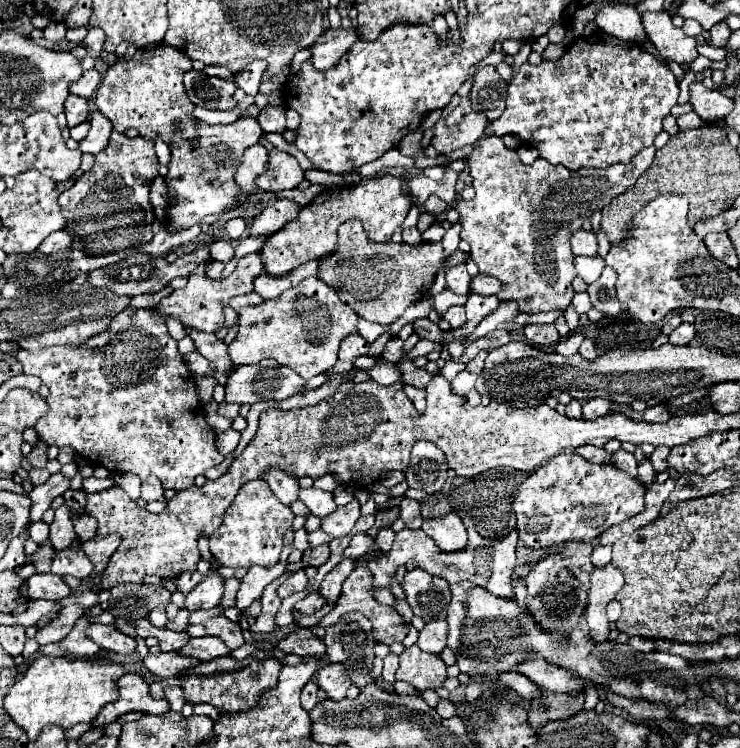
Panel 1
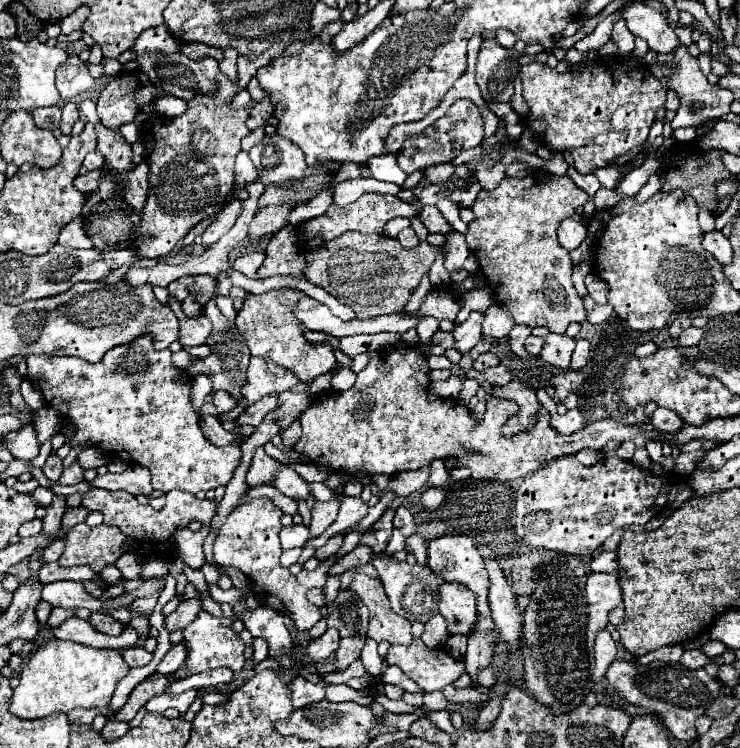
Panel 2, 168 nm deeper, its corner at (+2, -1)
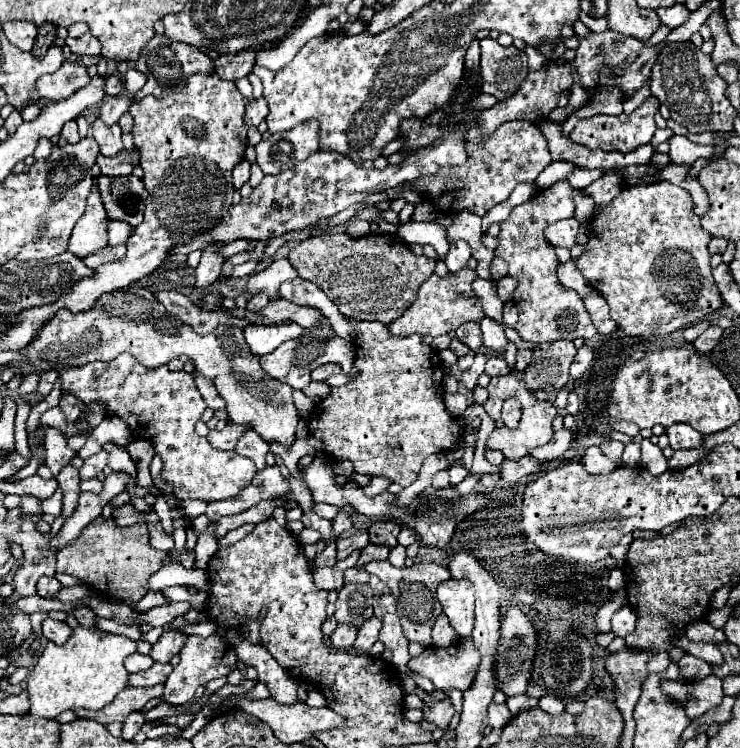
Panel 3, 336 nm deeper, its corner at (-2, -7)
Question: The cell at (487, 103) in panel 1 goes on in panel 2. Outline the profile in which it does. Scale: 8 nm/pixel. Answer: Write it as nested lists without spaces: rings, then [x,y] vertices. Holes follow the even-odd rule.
[[[485,39],[477,57],[477,85],[487,103],[509,101],[513,95],[513,81],[519,75],[519,59],[501,47],[495,39]]]

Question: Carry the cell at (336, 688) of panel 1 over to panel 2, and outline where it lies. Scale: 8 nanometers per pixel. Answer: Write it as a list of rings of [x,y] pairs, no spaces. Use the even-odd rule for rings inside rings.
[[[359,635],[341,639],[339,649],[337,649],[337,659],[335,659],[335,665],[339,667],[337,671],[347,669],[355,659],[359,659],[363,645],[365,645],[365,637],[359,637]]]

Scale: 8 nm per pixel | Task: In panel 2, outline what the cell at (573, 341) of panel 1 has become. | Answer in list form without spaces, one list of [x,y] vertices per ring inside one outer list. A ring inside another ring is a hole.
[[[551,333],[545,337],[545,345],[543,345],[539,357],[547,365],[553,365],[557,369],[567,369],[573,349],[575,349],[575,339],[571,339],[567,335],[553,335]]]

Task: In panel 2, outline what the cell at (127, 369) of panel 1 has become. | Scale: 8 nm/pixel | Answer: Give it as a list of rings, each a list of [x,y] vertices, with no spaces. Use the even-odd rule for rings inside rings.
[[[141,337],[129,345],[107,351],[101,363],[87,363],[77,357],[51,357],[51,355],[29,355],[27,357],[27,379],[35,383],[47,405],[67,417],[75,427],[75,437],[69,441],[71,447],[81,443],[99,443],[111,455],[119,455],[123,461],[143,465],[151,469],[151,485],[157,491],[169,493],[173,489],[199,493],[227,485],[241,463],[241,447],[227,445],[215,447],[209,443],[199,427],[199,417],[191,407],[191,377],[187,371],[177,369],[171,361],[171,351],[155,351],[149,337]]]

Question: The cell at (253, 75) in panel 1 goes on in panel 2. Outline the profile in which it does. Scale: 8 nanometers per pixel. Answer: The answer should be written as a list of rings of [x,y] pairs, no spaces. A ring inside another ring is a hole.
[[[231,47],[223,49],[223,61],[219,63],[219,69],[225,75],[235,75],[237,73],[237,51],[233,51]]]

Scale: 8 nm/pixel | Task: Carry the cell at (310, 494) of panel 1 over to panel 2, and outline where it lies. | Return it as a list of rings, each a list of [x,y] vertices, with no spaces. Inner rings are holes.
[[[281,465],[281,471],[277,471],[277,475],[273,475],[273,487],[277,487],[283,495],[291,497],[291,499],[309,499],[309,483],[303,481],[295,469]]]

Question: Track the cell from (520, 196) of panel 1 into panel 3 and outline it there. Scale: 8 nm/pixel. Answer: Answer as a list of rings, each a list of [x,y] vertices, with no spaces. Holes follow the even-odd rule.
[[[557,181],[549,189],[541,189],[529,201],[517,205],[509,219],[501,223],[501,231],[497,235],[499,247],[493,251],[497,259],[503,259],[509,265],[509,277],[517,279],[519,285],[513,293],[513,305],[519,311],[519,321],[515,331],[533,343],[545,343],[553,339],[593,339],[597,329],[587,313],[583,299],[573,291],[561,285],[557,277],[559,259],[555,255],[555,247],[547,241],[545,229],[561,219],[573,217],[573,187],[567,181]]]

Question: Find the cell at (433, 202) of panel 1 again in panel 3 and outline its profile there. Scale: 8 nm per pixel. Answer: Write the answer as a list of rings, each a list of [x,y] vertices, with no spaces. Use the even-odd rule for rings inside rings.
[[[431,221],[431,223],[405,223],[399,227],[397,235],[405,243],[419,243],[419,245],[431,245],[439,259],[443,261],[449,251],[449,239],[445,225]]]

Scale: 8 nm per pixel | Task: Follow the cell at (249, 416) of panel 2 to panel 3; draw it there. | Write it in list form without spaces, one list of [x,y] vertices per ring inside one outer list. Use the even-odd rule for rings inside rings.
[[[227,423],[227,427],[223,431],[209,431],[209,443],[217,449],[235,449],[237,437],[241,437],[247,431],[247,425],[235,425],[235,423]]]

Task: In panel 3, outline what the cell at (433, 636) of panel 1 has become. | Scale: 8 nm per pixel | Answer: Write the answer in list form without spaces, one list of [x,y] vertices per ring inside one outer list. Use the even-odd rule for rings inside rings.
[[[439,615],[435,625],[433,625],[433,641],[431,641],[431,645],[433,647],[449,647],[449,645],[455,645],[457,641],[459,641],[459,635],[449,625],[449,619],[445,615]]]

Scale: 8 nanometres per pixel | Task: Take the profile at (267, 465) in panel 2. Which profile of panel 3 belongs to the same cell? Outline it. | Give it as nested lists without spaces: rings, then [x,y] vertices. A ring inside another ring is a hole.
[[[248,429],[245,432],[245,435],[237,441],[235,451],[239,455],[251,459],[257,465],[257,471],[263,471],[267,467],[265,455],[269,453],[269,445],[261,437],[257,437],[257,433],[254,430]]]

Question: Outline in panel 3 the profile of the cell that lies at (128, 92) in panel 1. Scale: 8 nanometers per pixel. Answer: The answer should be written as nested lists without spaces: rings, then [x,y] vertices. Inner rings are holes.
[[[117,95],[117,97],[107,97],[103,105],[99,107],[99,119],[105,125],[115,125],[123,113],[129,111],[129,97]]]

